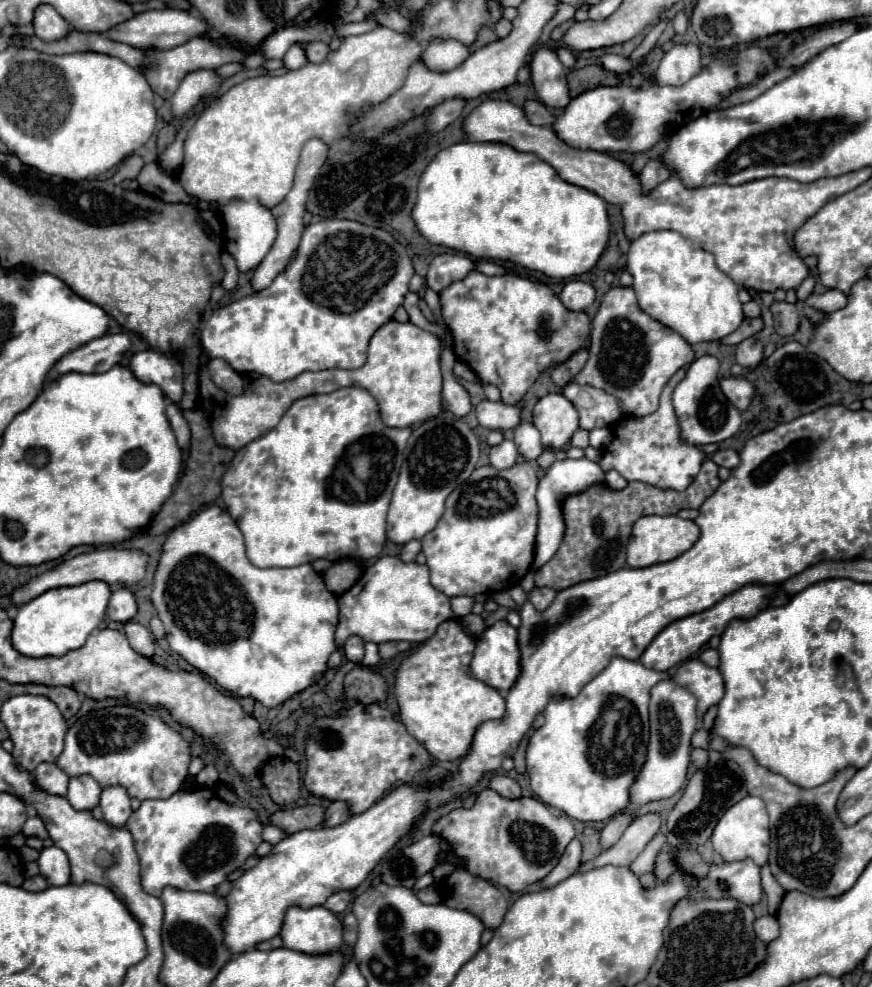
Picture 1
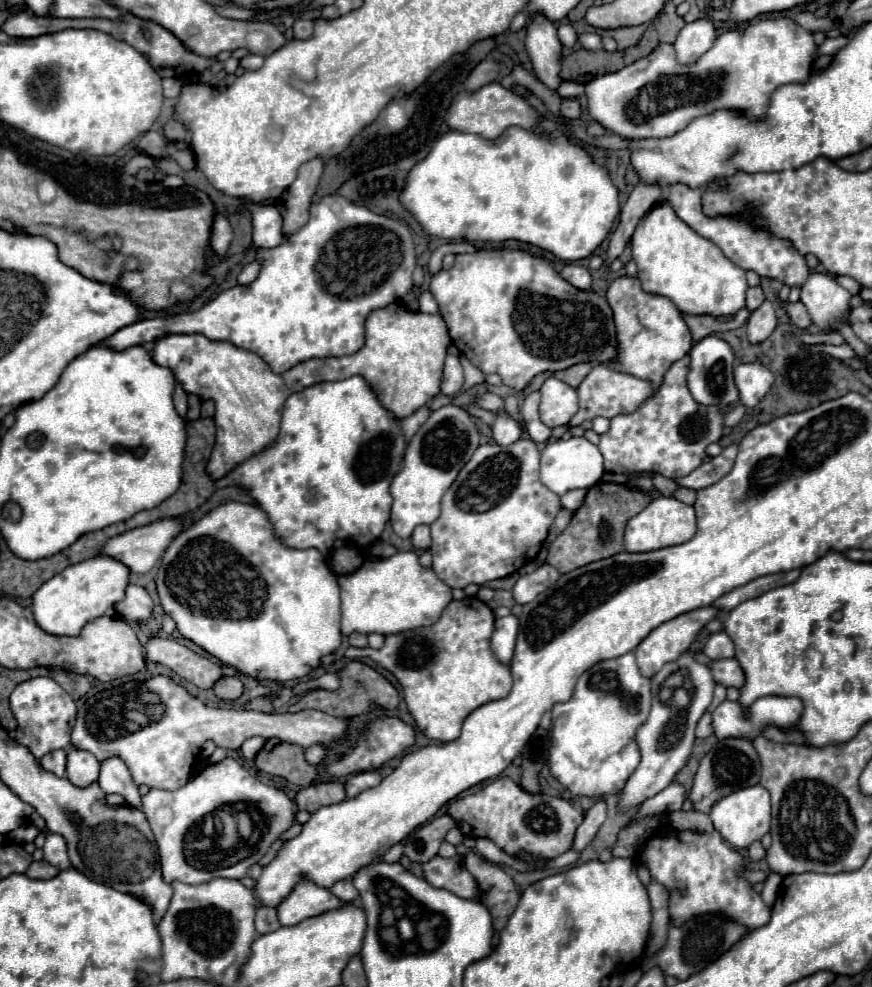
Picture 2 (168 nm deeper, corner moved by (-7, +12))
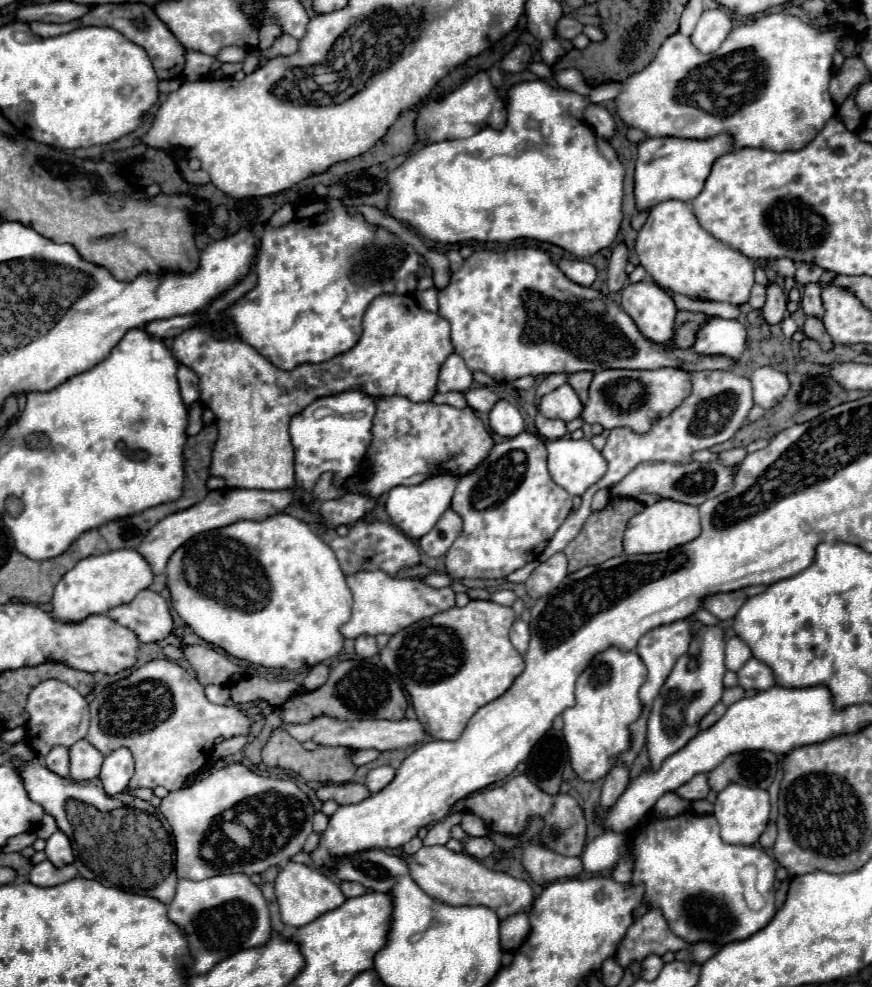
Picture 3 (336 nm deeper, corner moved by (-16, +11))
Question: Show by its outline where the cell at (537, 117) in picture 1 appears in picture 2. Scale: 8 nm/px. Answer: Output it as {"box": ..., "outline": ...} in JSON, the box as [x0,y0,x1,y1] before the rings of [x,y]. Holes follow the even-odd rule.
{"box":[561,100,581,120],"outline":[[[563,100],[561,102],[561,114],[565,118],[577,120],[577,118],[581,118],[581,104],[577,100]]]}

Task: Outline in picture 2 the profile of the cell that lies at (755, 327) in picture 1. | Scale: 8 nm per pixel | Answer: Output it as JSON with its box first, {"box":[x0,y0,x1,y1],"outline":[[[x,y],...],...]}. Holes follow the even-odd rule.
{"box":[683,308,751,342],"outline":[[[741,308],[733,316],[709,316],[709,314],[695,316],[695,314],[683,314],[683,320],[687,322],[687,326],[691,330],[693,342],[697,342],[697,340],[701,340],[701,338],[705,338],[709,334],[717,334],[717,332],[739,328],[741,324],[745,324],[749,314],[751,312],[747,308]]]}

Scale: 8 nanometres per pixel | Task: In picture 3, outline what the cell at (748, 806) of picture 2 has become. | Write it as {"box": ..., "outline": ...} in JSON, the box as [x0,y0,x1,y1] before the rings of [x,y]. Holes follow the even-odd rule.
{"box":[714,785,770,845],"outline":[[[728,785],[724,793],[718,793],[714,803],[714,817],[720,823],[722,839],[734,845],[754,845],[764,833],[770,821],[770,795],[766,789],[752,789],[744,785]]]}

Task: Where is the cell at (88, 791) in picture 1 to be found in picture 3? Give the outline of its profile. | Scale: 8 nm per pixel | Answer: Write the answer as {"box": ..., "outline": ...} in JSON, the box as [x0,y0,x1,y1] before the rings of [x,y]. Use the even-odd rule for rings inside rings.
{"box":[70,739,104,781],"outline":[[[80,739],[76,745],[70,747],[70,777],[74,781],[98,777],[102,763],[104,755],[86,739]]]}

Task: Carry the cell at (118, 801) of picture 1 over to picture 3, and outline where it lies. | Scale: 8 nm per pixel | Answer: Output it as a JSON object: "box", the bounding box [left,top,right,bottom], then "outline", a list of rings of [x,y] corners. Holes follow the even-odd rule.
{"box":[100,749,134,795],"outline":[[[116,749],[102,763],[100,781],[104,783],[104,791],[108,795],[116,795],[126,791],[130,779],[134,775],[134,759],[128,749]]]}

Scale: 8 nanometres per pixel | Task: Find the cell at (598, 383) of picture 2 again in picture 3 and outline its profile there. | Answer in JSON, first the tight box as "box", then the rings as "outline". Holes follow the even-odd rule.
{"box":[582,367,688,433],"outline":[[[664,367],[654,371],[628,371],[608,369],[594,375],[590,385],[590,397],[584,405],[582,419],[586,423],[600,423],[604,429],[630,427],[638,433],[648,433],[652,423],[666,417],[688,395],[688,375],[682,369]]]}

